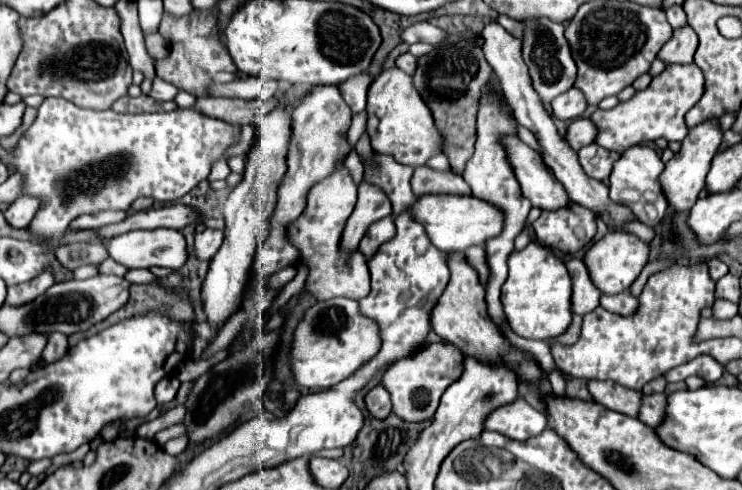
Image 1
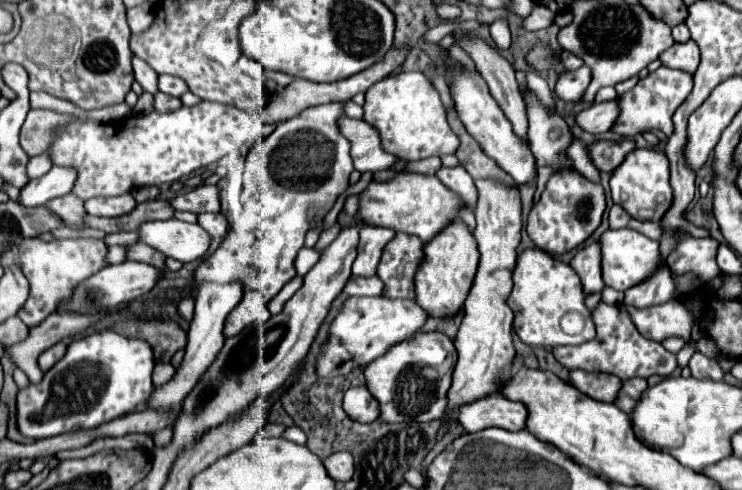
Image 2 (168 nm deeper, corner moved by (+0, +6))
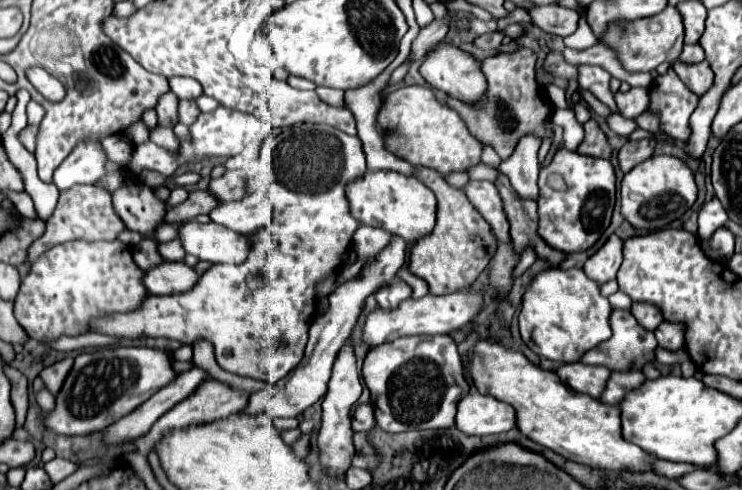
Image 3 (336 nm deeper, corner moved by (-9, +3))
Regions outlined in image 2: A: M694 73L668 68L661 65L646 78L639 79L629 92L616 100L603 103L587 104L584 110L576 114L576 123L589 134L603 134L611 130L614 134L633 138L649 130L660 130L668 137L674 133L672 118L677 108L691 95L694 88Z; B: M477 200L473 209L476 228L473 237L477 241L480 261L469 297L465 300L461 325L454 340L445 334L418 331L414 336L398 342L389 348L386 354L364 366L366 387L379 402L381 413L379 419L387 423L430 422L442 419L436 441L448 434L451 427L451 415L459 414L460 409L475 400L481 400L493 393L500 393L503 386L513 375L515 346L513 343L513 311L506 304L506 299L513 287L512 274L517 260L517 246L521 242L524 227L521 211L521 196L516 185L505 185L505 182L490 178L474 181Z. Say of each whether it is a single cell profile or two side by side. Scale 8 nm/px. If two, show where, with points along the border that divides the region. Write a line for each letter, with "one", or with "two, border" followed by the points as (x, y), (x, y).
A: two, border (616, 100), (618, 113), (610, 129)
B: two, border (454, 340), (457, 359), (446, 391), (447, 400), (442, 418)

